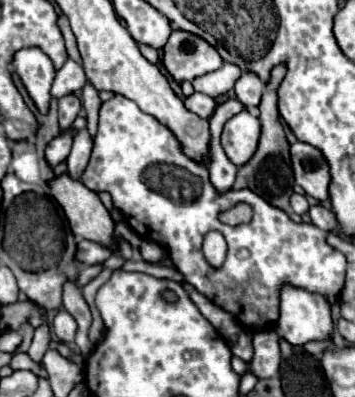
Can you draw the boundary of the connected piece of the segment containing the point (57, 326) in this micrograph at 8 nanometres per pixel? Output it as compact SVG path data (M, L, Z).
M59 310L53 318L53 332L57 334L57 338L61 342L73 342L73 336L75 336L75 330L77 330L77 324L73 320L73 316L67 312L67 310Z

